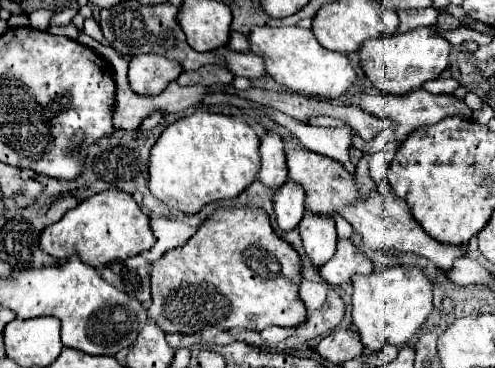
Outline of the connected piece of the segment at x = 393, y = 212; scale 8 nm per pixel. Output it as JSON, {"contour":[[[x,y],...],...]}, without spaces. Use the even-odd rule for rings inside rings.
{"contour":[[[293,149],[293,151],[287,151],[287,169],[289,169],[289,179],[299,183],[305,189],[307,211],[311,211],[313,215],[323,215],[323,217],[335,217],[335,215],[345,217],[353,225],[353,229],[361,235],[363,243],[375,251],[395,249],[403,253],[415,253],[415,255],[431,259],[441,269],[449,269],[457,257],[465,255],[465,249],[461,247],[443,245],[431,239],[421,229],[421,225],[413,219],[409,205],[395,193],[381,195],[375,187],[367,197],[361,197],[355,175],[349,173],[339,161],[331,157],[317,155],[309,149]]]}

